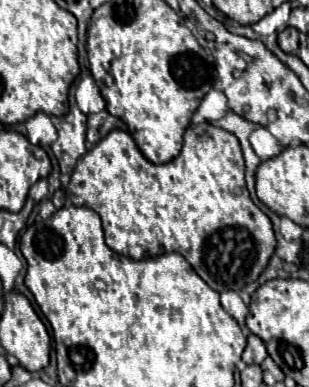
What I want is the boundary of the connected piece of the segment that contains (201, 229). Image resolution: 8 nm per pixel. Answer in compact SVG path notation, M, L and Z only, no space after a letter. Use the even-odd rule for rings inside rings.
M206 122L186 130L182 152L166 164L148 162L130 134L112 130L90 152L86 152L84 158L80 158L66 188L66 196L74 206L92 208L100 216L106 246L114 252L132 260L162 252L180 252L192 264L196 274L216 292L238 292L254 282L276 248L270 218L250 200L246 190L244 158L238 140L230 132Z

